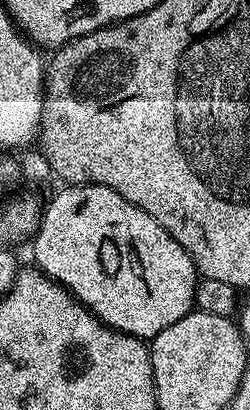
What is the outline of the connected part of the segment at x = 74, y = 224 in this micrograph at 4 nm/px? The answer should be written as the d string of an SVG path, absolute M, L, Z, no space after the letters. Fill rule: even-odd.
M68 185L64 187L61 193L54 194L52 202L49 205L47 202L43 206L40 226L36 228L31 245L32 253L36 256L36 261L34 261L35 268L42 270L50 280L56 281L63 285L64 288L70 290L99 321L106 323L111 329L117 329L120 333L128 333L132 337L141 339L151 339L157 337L162 331L166 331L166 327L178 323L178 319L182 319L186 314L193 312L198 274L196 265L190 259L190 255L153 217L146 215L146 211L134 207L134 203L122 199L122 195L118 195L118 191L110 191L110 187L102 187L101 185Z

